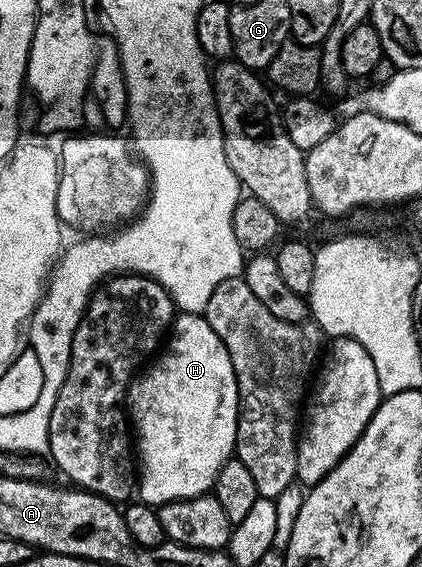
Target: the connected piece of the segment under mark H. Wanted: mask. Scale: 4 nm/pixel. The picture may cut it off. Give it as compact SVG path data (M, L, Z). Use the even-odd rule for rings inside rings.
M177 314L176 318L172 320L170 334L167 336L162 350L155 356L155 359L156 364L154 364L149 371L141 370L139 374L133 378L132 382L129 383L126 396L126 411L130 416L131 430L134 432L135 450L137 452L140 450L140 463L138 459L139 502L146 503L149 507L159 509L163 507L164 504L173 503L179 499L193 499L199 495L209 494L209 492L215 488L216 478L222 469L222 465L228 459L233 458L236 449L236 421L240 413L240 394L238 393L238 385L236 384L234 365L230 361L230 353L226 349L223 339L218 337L218 333L214 333L214 329L210 329L208 320L204 318L203 314Z

